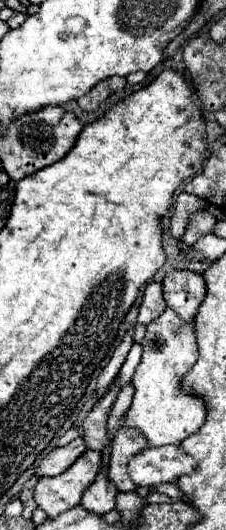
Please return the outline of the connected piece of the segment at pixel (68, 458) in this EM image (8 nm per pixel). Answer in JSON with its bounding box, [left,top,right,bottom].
[37,438,87,478]

